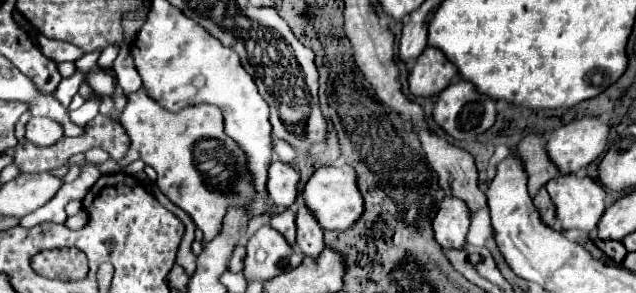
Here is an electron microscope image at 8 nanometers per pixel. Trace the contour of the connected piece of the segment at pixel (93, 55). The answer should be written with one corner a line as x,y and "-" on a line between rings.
95,51
85,54
82,58
75,62
76,70
86,74
91,69
96,67
96,61
99,58
101,51

